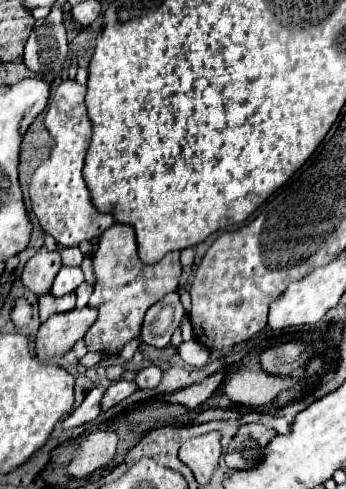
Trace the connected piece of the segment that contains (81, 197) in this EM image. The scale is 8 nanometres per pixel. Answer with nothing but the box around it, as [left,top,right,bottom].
[29,80,113,248]

